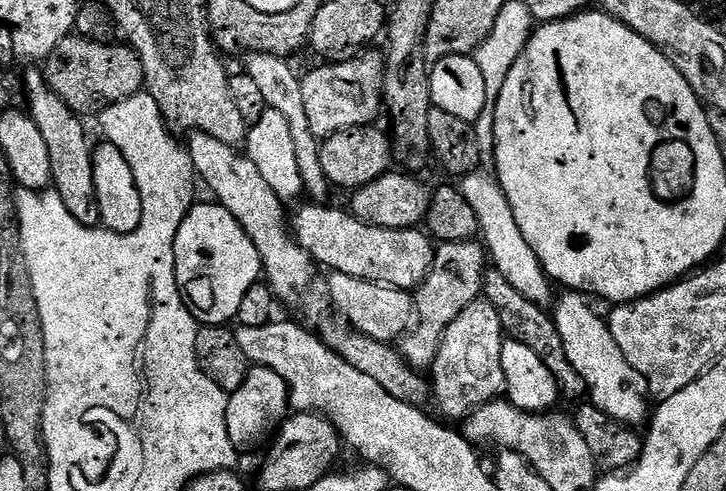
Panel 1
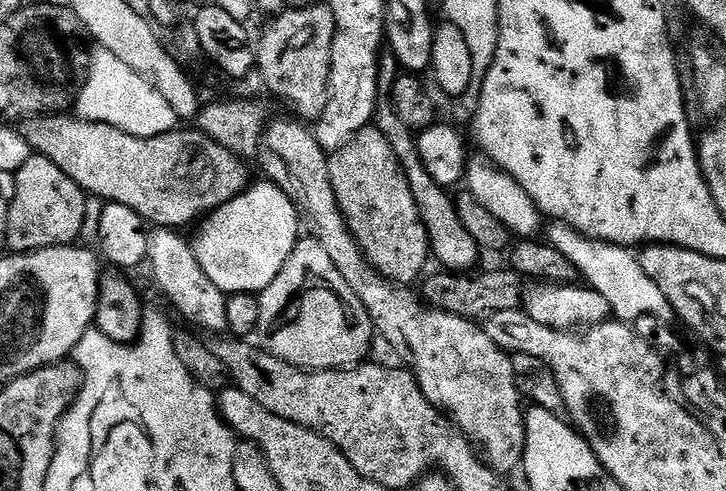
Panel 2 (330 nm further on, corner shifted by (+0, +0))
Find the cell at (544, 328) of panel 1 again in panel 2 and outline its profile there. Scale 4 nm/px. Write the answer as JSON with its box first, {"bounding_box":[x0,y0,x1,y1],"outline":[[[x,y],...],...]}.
{"bounding_box":[374,55,482,274],"outline":[[[381,55],[380,69],[378,70],[378,90],[380,91],[380,96],[384,98],[376,101],[374,124],[375,127],[380,129],[380,133],[388,139],[394,154],[398,154],[398,162],[404,167],[404,173],[410,182],[410,190],[418,202],[420,222],[428,235],[428,247],[435,263],[437,260],[441,264],[439,267],[449,273],[464,274],[476,268],[474,267],[476,259],[482,256],[482,250],[474,242],[470,230],[466,230],[466,226],[462,226],[462,220],[456,209],[456,201],[450,195],[449,189],[436,182],[431,177],[430,170],[426,170],[420,153],[417,133],[408,128],[406,122],[402,122],[402,118],[398,118],[391,99],[388,99],[392,95],[392,87],[396,77],[401,75],[401,72],[402,69],[399,62],[392,55]]]}

